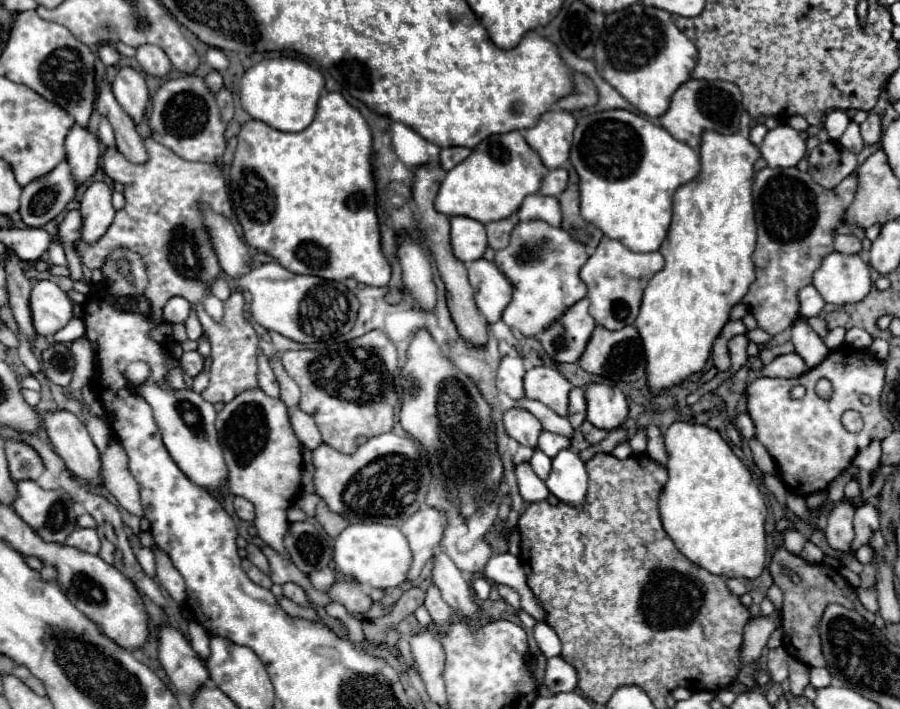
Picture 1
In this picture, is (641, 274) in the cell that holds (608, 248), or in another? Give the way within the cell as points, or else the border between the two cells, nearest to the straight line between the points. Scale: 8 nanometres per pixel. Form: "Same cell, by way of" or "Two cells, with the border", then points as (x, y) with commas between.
Same cell, by way of (620, 264)

